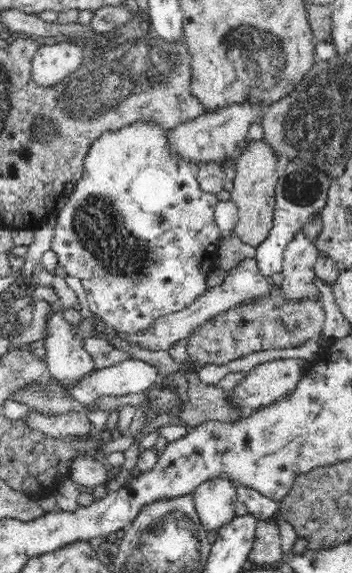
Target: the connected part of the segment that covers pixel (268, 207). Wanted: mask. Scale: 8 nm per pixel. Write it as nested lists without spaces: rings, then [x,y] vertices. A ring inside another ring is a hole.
[[[250,141],[250,149],[237,155],[236,175],[230,199],[237,205],[237,220],[232,229],[232,236],[248,248],[256,250],[268,238],[275,221],[275,195],[278,174],[278,158],[271,154],[263,141]]]

